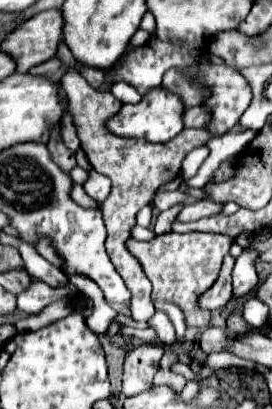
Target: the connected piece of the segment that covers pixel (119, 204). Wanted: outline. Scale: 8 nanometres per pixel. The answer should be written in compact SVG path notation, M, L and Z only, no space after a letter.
M65 44L59 46L57 56L71 68L71 72L67 72L61 78L61 84L63 84L63 90L67 92L67 98L69 98L69 114L71 114L73 126L77 128L81 148L87 154L87 160L93 166L93 170L97 170L99 174L111 178L111 182L113 182L111 194L107 196L107 200L101 206L103 222L105 222L105 228L107 228L109 258L111 258L115 270L121 274L121 278L125 280L127 288L133 294L131 304L129 304L133 320L147 322L155 314L155 306L151 304L151 282L147 280L139 260L127 248L127 240L131 238L131 228L135 226L135 216L143 206L147 206L151 202L151 198L153 198L153 194L157 192L159 186L163 186L163 184L167 184L167 182L171 182L173 178L179 176L181 162L187 156L187 152L191 152L197 146L203 146L213 136L205 128L199 128L199 130L185 128L169 142L151 144L147 140L121 138L121 136L111 134L107 130L107 120L121 110L121 102L111 92L105 92L105 94L97 92L95 88L91 88L87 84L87 80L79 72L73 70L75 58L73 58L73 54L69 52L69 48Z

